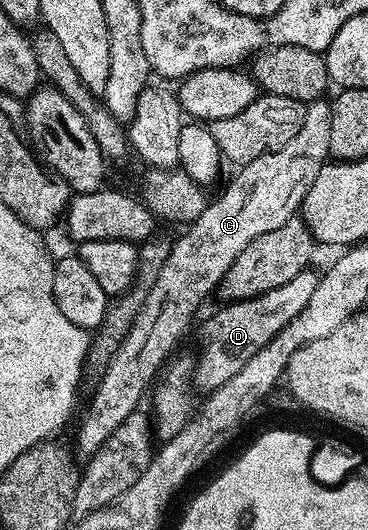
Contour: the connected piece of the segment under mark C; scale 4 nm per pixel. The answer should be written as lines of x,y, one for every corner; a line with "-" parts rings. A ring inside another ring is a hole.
328,99
310,100
305,104
305,117
303,126
299,128
299,134
274,152
263,154
255,158
255,162
247,162
236,169
237,173
229,180
229,185
221,192
218,200
213,199
206,205
203,214
192,224
184,229
181,237
177,236
173,241
173,249
167,257
155,284
145,296
141,311
134,318
133,325
125,335
117,352
105,364
101,373
101,381
97,384
97,390
89,404
89,410
82,422
77,434
77,448
85,458
93,457
111,434
119,430
119,426
130,416
132,412
142,407
141,399
146,399
151,385
158,379
159,373
166,367
167,361
174,355
177,343
185,336
185,331
193,324
201,303
209,295
218,291
221,279
231,270
235,258
255,242
255,238
268,234
270,230
279,230
283,222
287,222
292,216
298,215
301,210
303,198
307,198
307,190
311,190
311,182
319,178
319,170
330,159
331,153
331,114
333,106

